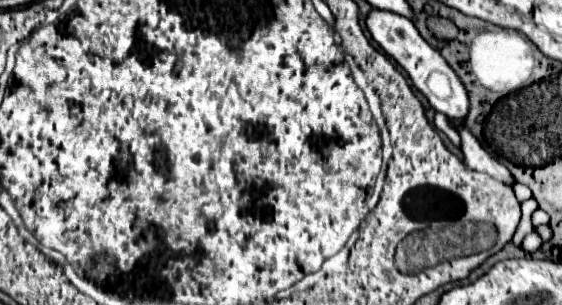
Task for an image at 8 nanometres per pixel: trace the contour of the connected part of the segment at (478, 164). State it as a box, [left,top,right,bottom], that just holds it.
[460,128,516,188]

